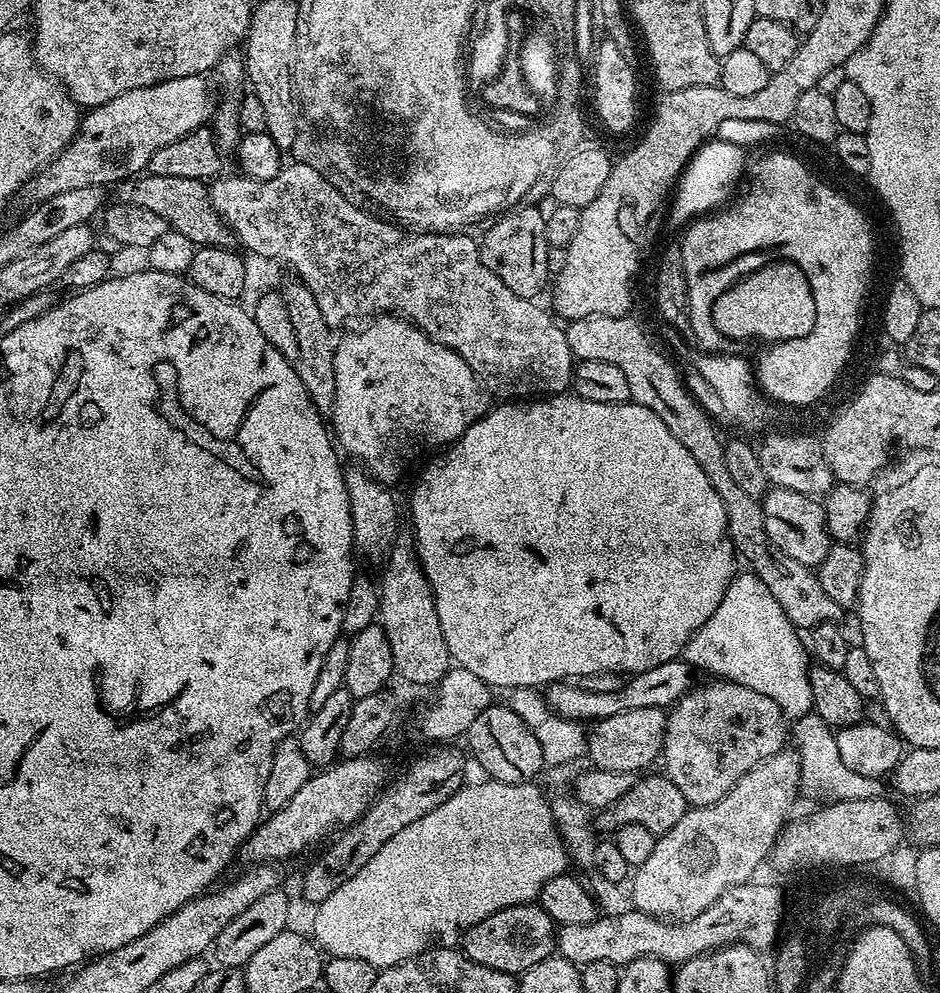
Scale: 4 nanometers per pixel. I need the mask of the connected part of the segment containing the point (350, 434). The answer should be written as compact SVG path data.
M380 314L373 324L365 326L361 332L348 332L345 331L344 337L335 341L335 354L334 354L334 406L332 415L330 417L330 428L334 433L334 440L341 449L344 448L353 456L355 463L364 471L374 477L374 479L385 486L393 486L408 472L408 467L419 458L423 452L435 453L437 450L447 449L454 443L459 436L461 436L468 427L470 427L475 420L480 419L485 412L489 411L490 401L489 393L486 391L480 379L474 374L474 370L470 370L470 366L466 366L466 362L454 350L450 350L446 346L442 346L438 341L431 340L429 336L421 329L416 327L415 324L405 320L395 314Z

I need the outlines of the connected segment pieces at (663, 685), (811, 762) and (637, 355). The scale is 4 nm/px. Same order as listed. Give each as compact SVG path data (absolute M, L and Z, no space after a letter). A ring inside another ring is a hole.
M682 658L662 662L654 670L642 670L631 678L625 679L622 690L614 694L601 694L594 690L582 690L579 682L557 682L543 689L544 700L548 703L547 711L553 716L567 720L595 722L610 718L610 714L622 714L622 710L646 710L647 708L671 709L694 686L694 670Z
M811 712L799 717L791 729L793 747L800 758L800 784L806 793L824 794L835 800L858 801L859 799L884 796L887 783L881 777L856 774L839 757L835 731L820 716Z
M631 315L623 316L591 316L569 320L566 324L568 341L573 357L577 361L597 360L610 362L626 374L626 383L630 385L631 403L646 406L646 410L654 410L662 422L666 422L666 430L694 454L694 462L706 470L706 478L710 478L710 486L718 490L718 498L722 498L722 506L726 506L728 515L727 539L733 549L748 559L747 567L762 582L766 582L766 590L774 594L778 606L786 614L786 618L797 629L807 630L819 624L831 624L839 621L842 609L822 590L815 571L802 562L794 562L766 534L764 525L764 510L761 501L755 496L745 494L730 478L730 470L726 470L724 444L716 433L710 417L704 413L704 408L688 393L682 377L676 373L671 359L659 347L648 341L648 336L631 320Z

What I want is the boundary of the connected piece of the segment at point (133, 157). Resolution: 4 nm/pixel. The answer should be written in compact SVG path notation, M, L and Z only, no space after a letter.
M203 75L163 80L154 86L126 90L126 94L118 94L118 98L110 98L110 102L85 111L79 132L69 139L68 144L51 162L36 173L35 199L42 201L66 190L78 190L78 186L115 186L122 180L131 180L137 174L143 173L150 158L154 158L154 154L158 154L162 146L170 146L170 142L196 131L197 128L205 127L213 119L212 92L204 80L206 79Z

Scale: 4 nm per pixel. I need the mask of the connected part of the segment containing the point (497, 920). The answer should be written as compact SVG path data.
M539 903L515 904L506 906L467 928L462 936L462 951L471 960L490 970L519 974L553 955L557 931L558 925L546 910L540 908Z

